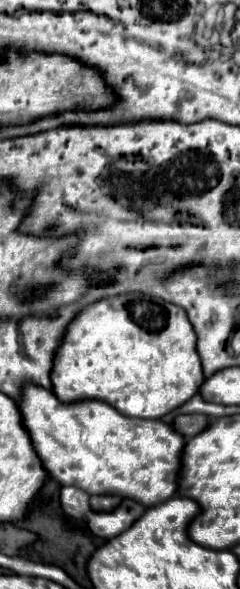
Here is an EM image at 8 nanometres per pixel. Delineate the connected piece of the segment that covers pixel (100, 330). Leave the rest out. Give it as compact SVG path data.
M126 293L102 299L82 309L82 313L72 321L72 327L68 327L52 369L54 395L62 403L96 399L112 405L126 417L140 419L162 419L192 399L204 381L206 377L196 351L196 333L184 309L156 297L148 299L148 295L142 293Z

